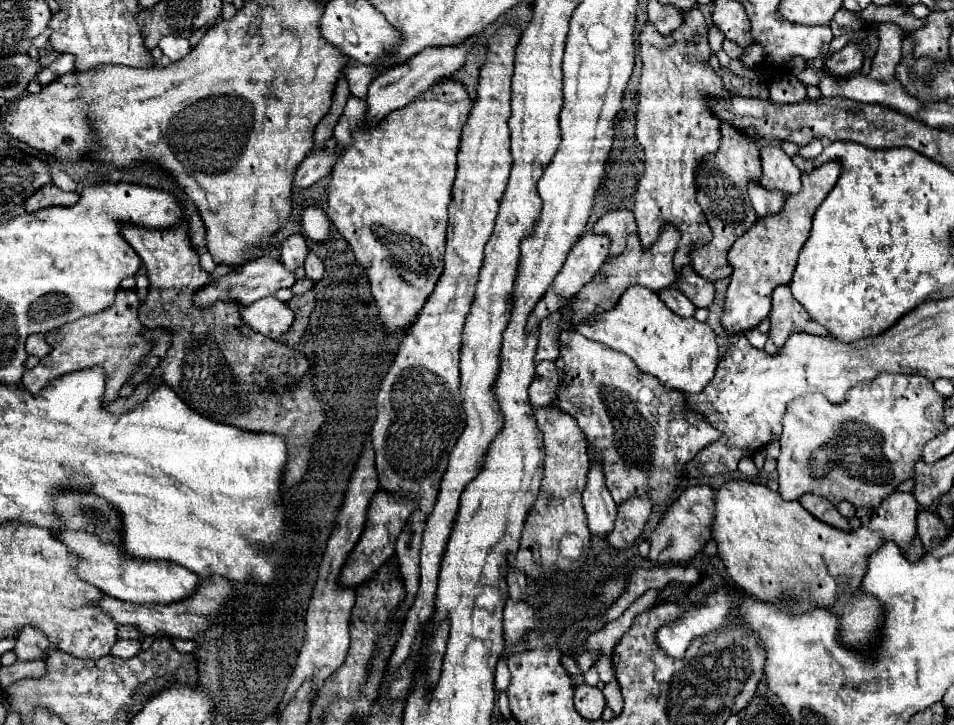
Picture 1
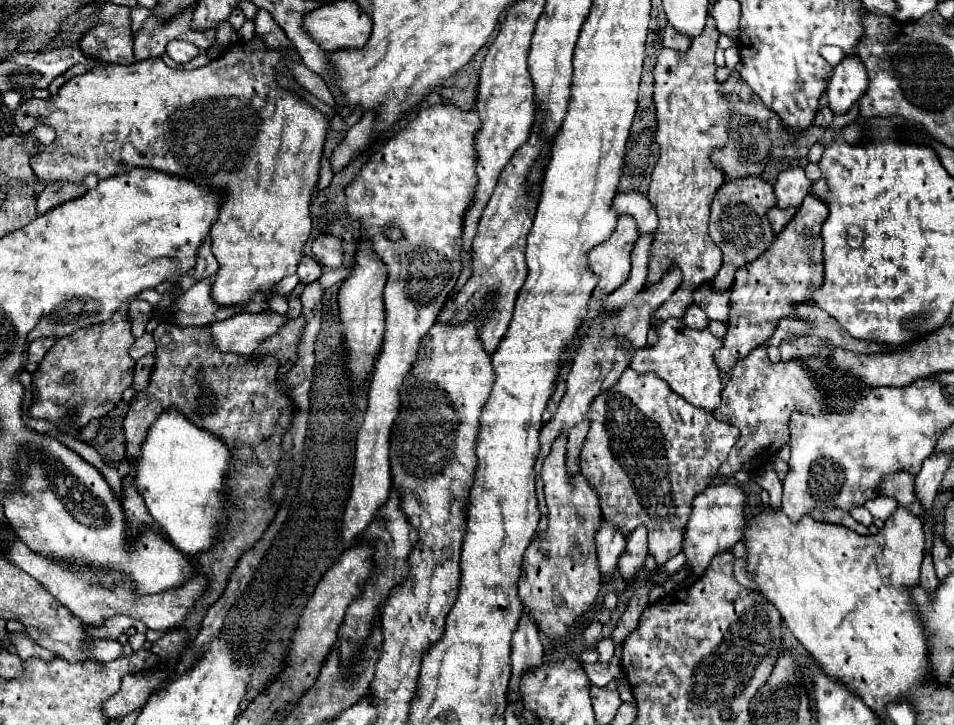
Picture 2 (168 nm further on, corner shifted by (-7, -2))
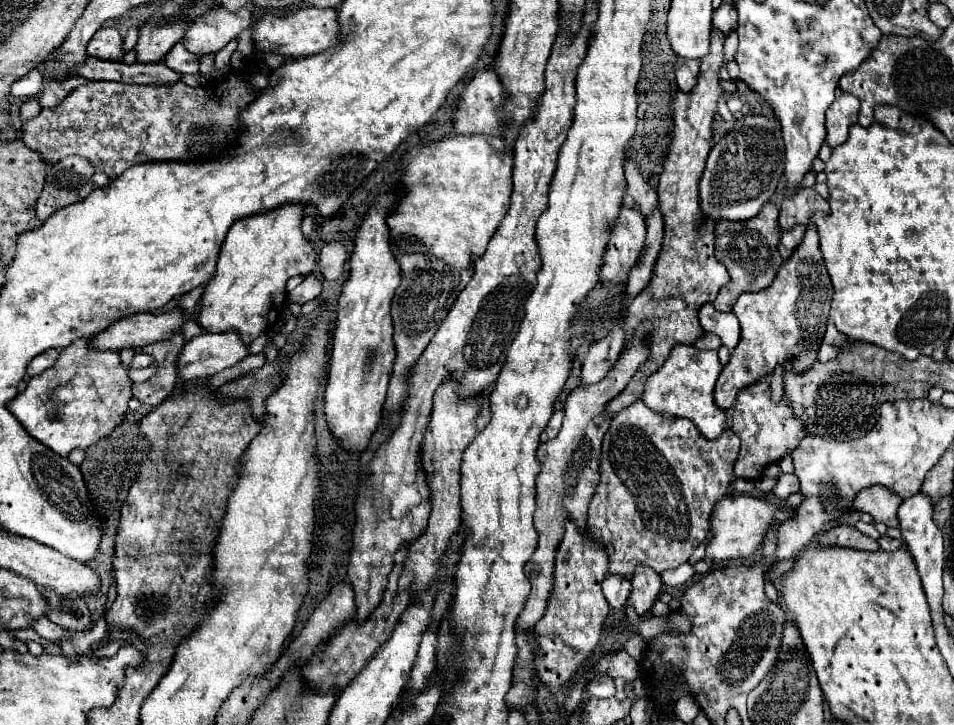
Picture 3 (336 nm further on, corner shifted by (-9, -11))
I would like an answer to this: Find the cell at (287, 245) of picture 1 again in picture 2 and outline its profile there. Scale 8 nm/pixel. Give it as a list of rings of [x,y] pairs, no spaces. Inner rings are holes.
[[[303,256],[303,260],[299,262],[297,276],[299,276],[299,282],[307,286],[307,284],[319,280],[321,272],[323,272],[323,268],[321,268],[321,264],[319,264],[315,258],[311,258],[311,256]]]

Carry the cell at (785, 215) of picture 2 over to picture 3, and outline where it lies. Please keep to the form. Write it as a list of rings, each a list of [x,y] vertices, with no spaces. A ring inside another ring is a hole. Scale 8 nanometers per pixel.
[[[795,225],[793,229],[781,231],[781,241],[779,241],[779,253],[783,259],[791,255],[791,251],[801,243],[801,237],[805,233],[805,225]]]

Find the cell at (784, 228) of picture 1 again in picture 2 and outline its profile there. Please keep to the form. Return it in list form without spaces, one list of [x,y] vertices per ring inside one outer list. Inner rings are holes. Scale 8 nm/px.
[[[807,196],[795,218],[775,238],[775,244],[755,262],[741,268],[731,288],[731,314],[727,322],[727,334],[723,348],[715,352],[719,370],[727,372],[735,362],[743,360],[753,348],[763,346],[775,332],[781,318],[797,318],[795,306],[813,302],[813,290],[823,284],[823,240],[821,224],[829,214],[827,204],[815,196]]]

